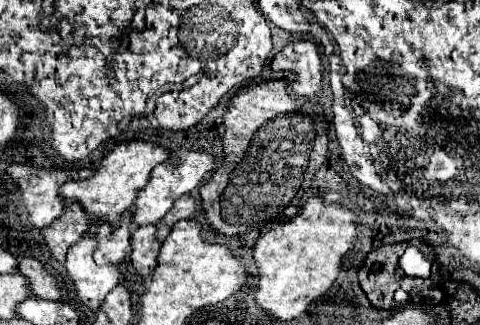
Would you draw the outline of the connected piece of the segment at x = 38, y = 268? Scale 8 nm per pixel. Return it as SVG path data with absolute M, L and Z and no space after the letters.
M25 257L25 259L21 259L17 269L19 269L19 273L23 273L29 279L29 285L37 297L49 299L49 301L61 301L59 281L37 259Z

